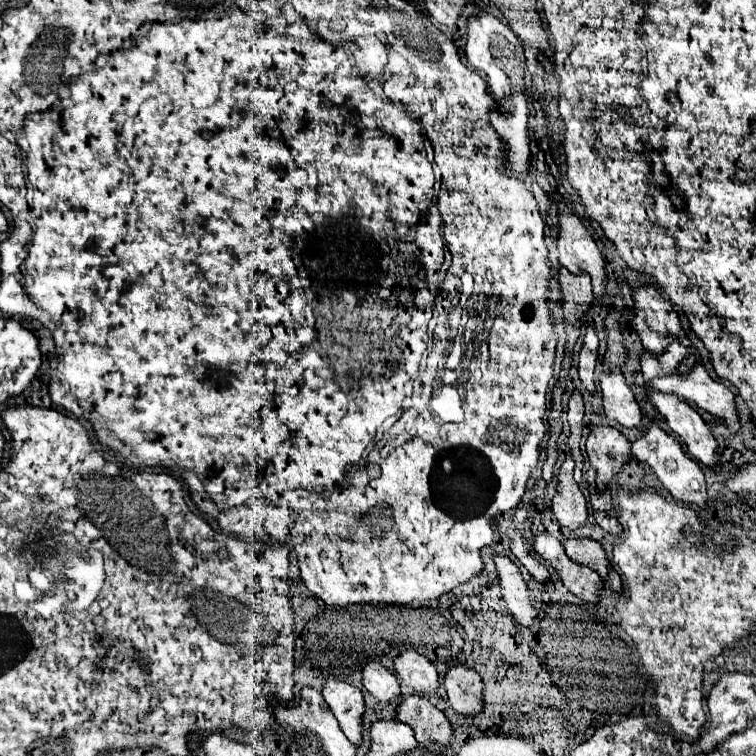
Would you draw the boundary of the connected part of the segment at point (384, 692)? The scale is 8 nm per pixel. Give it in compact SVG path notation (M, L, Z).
M371 661L363 667L363 687L379 701L391 701L399 693L397 677L381 663Z

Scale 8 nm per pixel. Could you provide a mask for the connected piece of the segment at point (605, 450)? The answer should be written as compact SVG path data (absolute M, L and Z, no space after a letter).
M597 425L591 429L585 447L591 465L597 469L597 489L605 491L611 477L629 459L631 443L619 429Z

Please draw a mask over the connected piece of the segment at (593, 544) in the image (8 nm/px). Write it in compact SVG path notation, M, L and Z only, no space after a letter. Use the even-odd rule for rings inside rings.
M565 539L563 541L567 555L581 565L587 565L591 569L595 569L603 581L609 579L609 559L601 547L599 541L593 539Z

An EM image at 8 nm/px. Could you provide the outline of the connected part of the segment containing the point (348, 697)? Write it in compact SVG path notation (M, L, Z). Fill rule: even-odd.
M329 677L323 683L321 695L325 697L329 709L333 711L335 719L339 721L339 727L347 735L347 739L353 745L361 743L361 717L365 713L365 703L361 691L341 679Z

